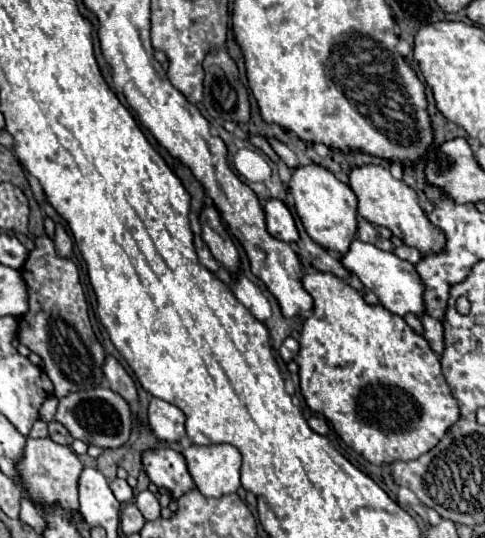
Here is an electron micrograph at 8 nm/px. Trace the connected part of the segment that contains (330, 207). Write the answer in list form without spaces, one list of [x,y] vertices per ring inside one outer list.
[[[314,163],[308,167],[302,165],[296,171],[292,171],[288,189],[290,195],[294,197],[294,205],[306,233],[324,249],[330,249],[338,255],[344,253],[344,249],[348,249],[348,241],[356,237],[356,225],[358,225],[356,195],[352,193],[352,189],[340,183],[328,169]]]

